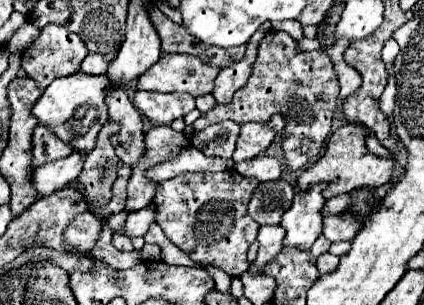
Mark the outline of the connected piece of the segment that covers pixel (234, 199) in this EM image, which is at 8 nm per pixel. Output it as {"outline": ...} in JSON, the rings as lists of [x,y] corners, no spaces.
{"outline":[[[234,169],[222,173],[186,173],[162,181],[152,199],[156,223],[192,261],[214,265],[232,277],[240,277],[248,271],[246,251],[260,229],[248,215],[248,201],[258,183],[252,177],[234,173]]]}

